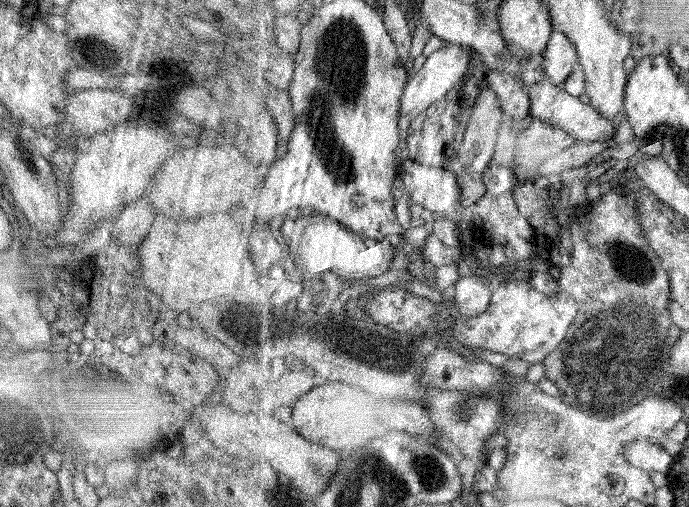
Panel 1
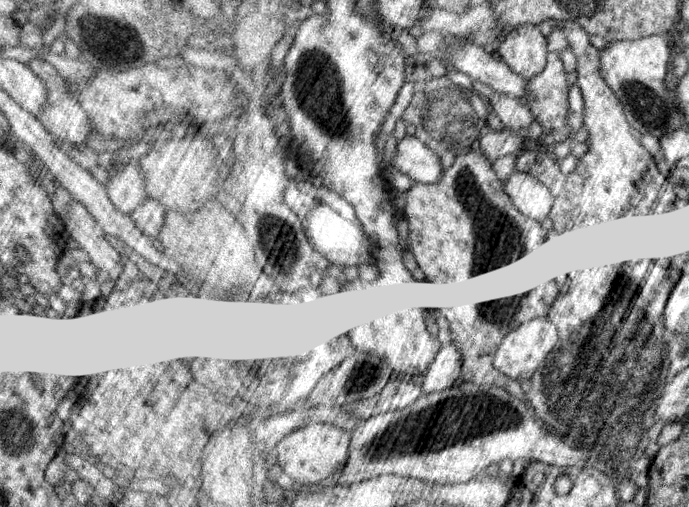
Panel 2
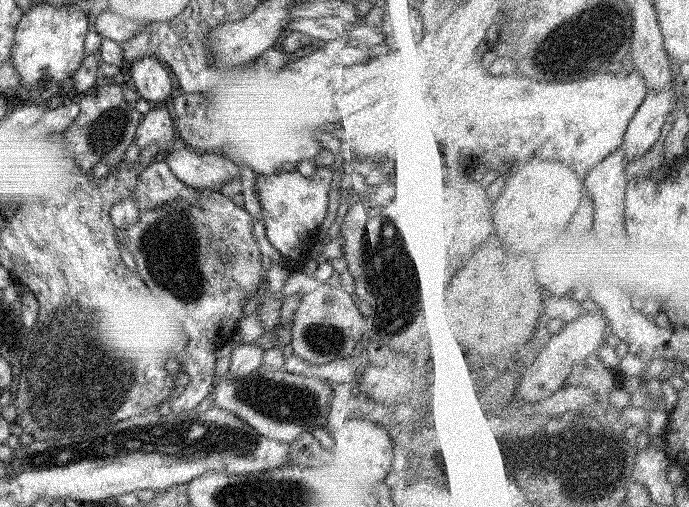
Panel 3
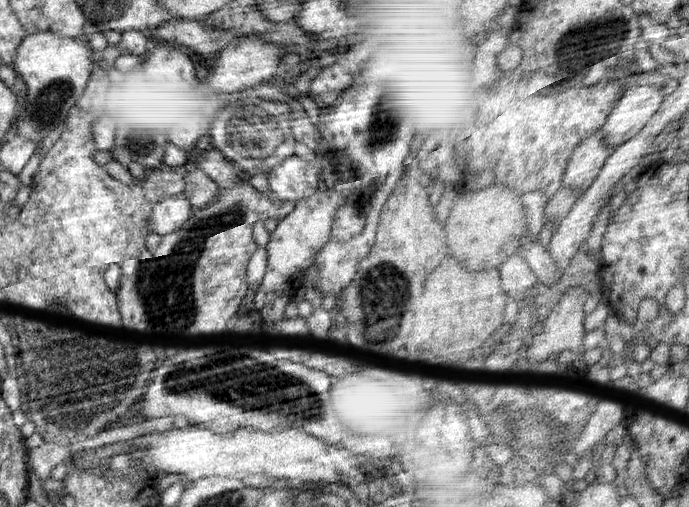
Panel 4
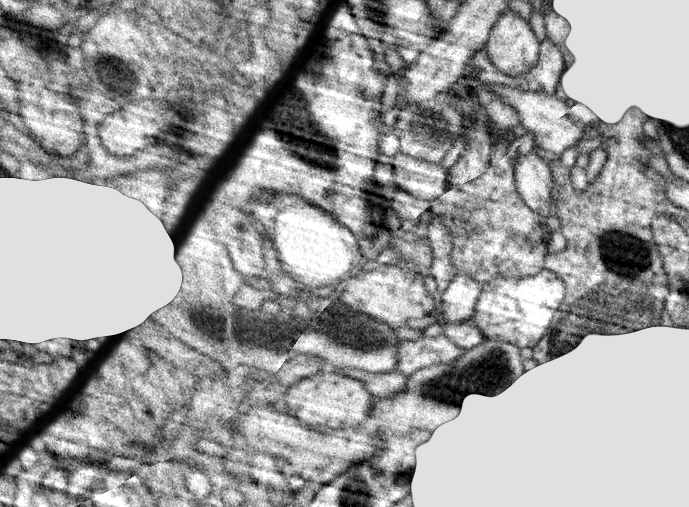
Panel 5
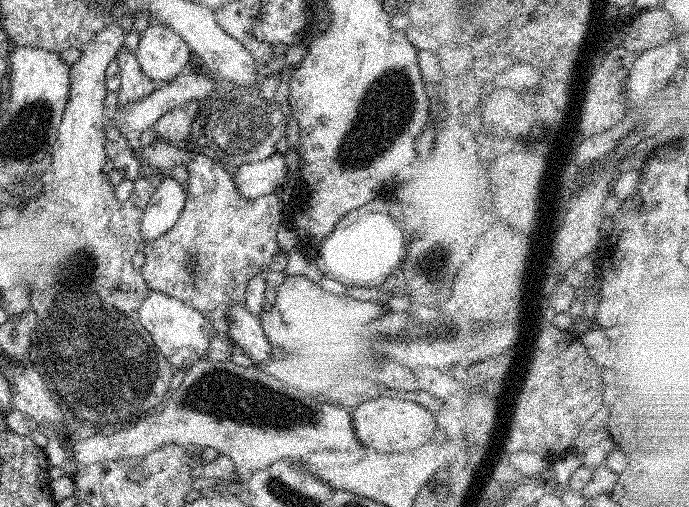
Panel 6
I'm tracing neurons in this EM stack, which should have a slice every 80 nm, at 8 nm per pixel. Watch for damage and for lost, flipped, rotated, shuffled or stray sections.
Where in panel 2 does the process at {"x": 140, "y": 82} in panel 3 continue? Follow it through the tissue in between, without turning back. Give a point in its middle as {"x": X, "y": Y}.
{"x": 526, "y": 50}

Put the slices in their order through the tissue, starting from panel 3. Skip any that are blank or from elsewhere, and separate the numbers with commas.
3, 4, 2, 6, 5, 1

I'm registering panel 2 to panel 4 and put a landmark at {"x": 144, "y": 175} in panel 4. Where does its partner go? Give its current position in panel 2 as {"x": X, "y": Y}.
{"x": 552, "y": 162}

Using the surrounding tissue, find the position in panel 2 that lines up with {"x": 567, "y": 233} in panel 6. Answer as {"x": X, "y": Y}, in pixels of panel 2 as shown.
{"x": 87, "y": 219}

